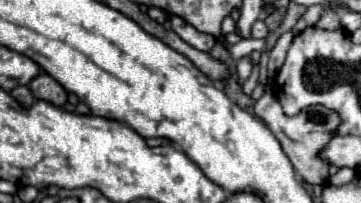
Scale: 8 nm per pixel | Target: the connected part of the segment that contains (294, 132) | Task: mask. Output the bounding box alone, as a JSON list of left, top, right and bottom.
[255,93,341,185]

